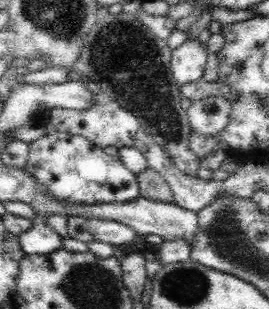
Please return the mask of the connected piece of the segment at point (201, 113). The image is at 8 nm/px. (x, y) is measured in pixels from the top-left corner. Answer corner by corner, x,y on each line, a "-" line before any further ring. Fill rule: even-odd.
208,96
192,102
187,110
191,130
204,136
220,132
230,114
230,103
221,96

